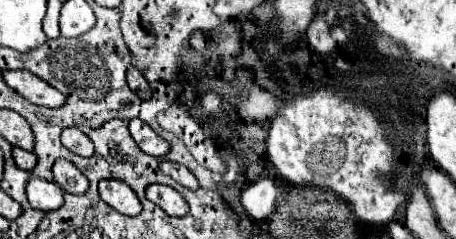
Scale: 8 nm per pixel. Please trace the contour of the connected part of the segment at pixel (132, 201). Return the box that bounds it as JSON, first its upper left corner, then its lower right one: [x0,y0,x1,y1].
[99,180,141,216]

